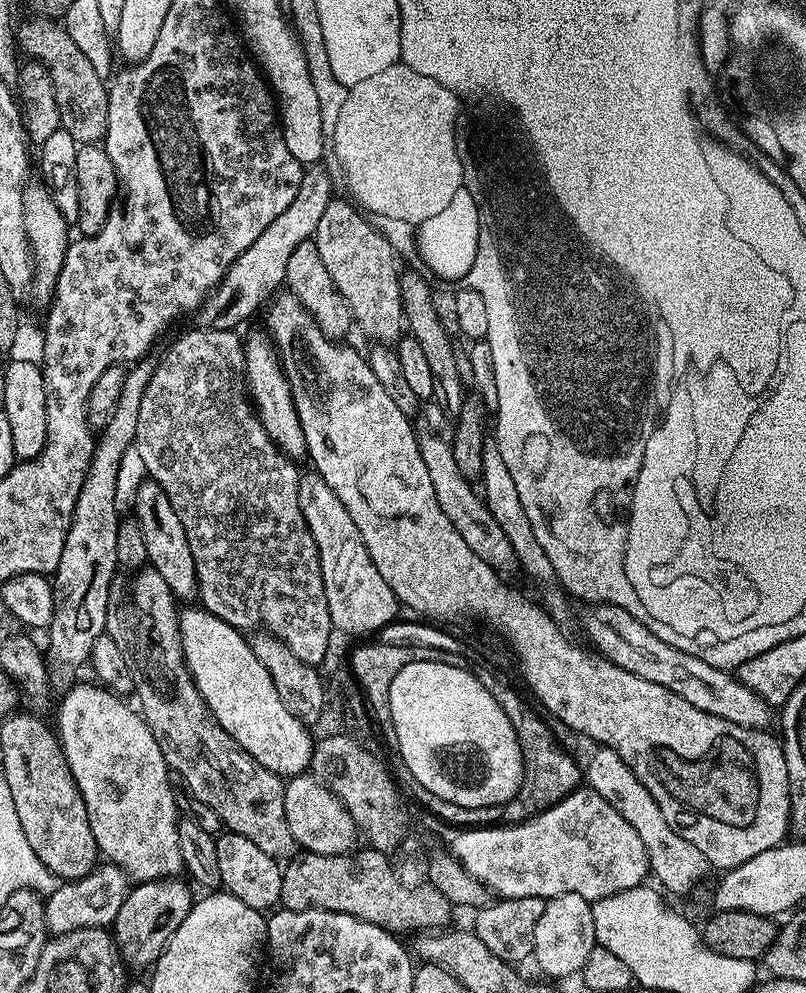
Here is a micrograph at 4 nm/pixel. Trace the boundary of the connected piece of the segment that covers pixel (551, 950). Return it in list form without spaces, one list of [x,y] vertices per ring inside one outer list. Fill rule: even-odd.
[[[558,894],[552,900],[544,901],[542,918],[534,930],[532,956],[536,964],[548,976],[574,977],[584,967],[590,952],[597,945],[594,932],[592,905],[582,894]]]

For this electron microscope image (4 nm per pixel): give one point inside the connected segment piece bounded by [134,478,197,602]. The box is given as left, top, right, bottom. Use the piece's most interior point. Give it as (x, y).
(168, 552)

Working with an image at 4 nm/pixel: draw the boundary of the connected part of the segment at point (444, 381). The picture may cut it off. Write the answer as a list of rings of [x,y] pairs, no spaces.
[[[411,270],[401,271],[400,289],[402,290],[402,310],[404,311],[404,323],[407,331],[422,346],[422,351],[430,361],[430,374],[434,374],[435,399],[449,414],[459,412],[464,401],[466,389],[460,381],[460,368],[456,365],[456,352],[452,349],[452,340],[440,321],[440,312],[432,301],[432,288],[425,277]]]

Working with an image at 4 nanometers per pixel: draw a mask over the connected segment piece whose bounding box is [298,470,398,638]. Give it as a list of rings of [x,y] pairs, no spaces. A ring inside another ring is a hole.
[[[308,470],[300,477],[298,502],[302,506],[302,518],[306,518],[306,526],[314,538],[314,546],[318,548],[324,597],[326,606],[330,606],[333,629],[348,636],[368,638],[395,621],[397,598],[386,578],[378,574],[378,566],[374,566],[370,550],[366,550],[366,542],[362,542],[362,534],[358,534],[358,526],[354,526],[354,518],[350,518],[346,506],[338,502],[338,494],[326,486],[317,472]]]

